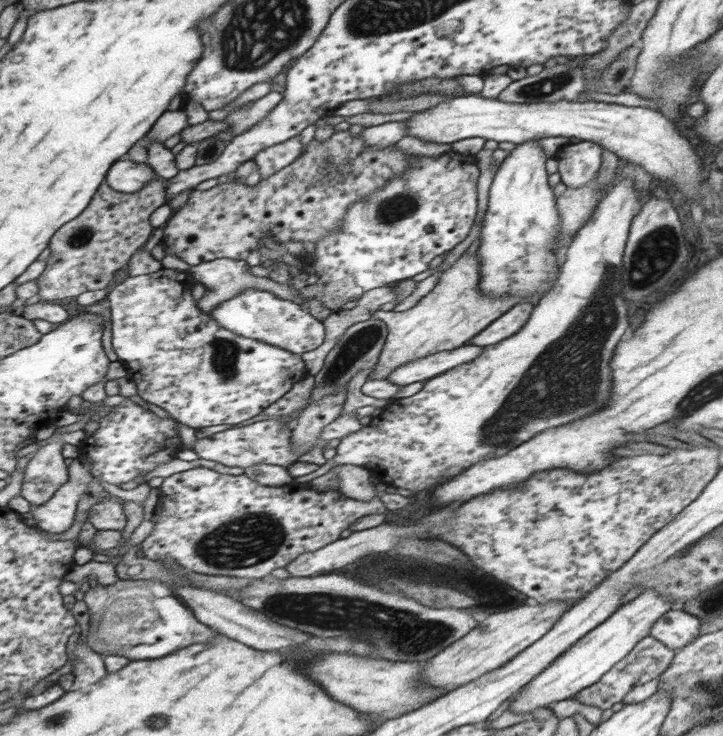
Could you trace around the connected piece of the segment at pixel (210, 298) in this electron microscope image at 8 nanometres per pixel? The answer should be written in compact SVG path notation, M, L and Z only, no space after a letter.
M218 258L211 262L202 262L197 266L187 268L191 273L192 277L202 283L208 293L200 298L197 306L203 312L203 314L210 314L211 310L216 306L235 298L243 290L248 288L256 288L256 290L268 290L271 294L274 294L277 298L290 300L291 302L300 304L303 309L307 309L306 302L298 295L298 292L294 288L290 288L287 284L280 284L274 282L268 278L262 278L262 276L254 276L250 274L251 267L245 262L245 260L233 260L230 258Z

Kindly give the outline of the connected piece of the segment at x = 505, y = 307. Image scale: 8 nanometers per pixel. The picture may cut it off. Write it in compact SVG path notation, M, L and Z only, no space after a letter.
M478 252L464 253L440 276L434 289L414 308L406 312L376 311L372 317L385 323L388 336L369 380L385 380L400 365L460 347L494 320L517 306L518 299L481 294L478 287L480 279L481 260Z

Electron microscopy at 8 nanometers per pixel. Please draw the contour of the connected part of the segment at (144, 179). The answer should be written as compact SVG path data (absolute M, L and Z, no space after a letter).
M120 159L110 166L105 181L116 191L132 193L140 191L152 177L157 175L146 162L136 163L130 159Z

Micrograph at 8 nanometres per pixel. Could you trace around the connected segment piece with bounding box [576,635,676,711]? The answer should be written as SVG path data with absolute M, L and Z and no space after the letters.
M648 635L638 641L638 644L622 660L614 664L613 668L606 671L602 678L592 686L578 691L578 701L605 711L613 704L624 700L624 695L630 692L634 686L642 685L652 679L658 678L675 658L676 651L662 644L659 640Z

